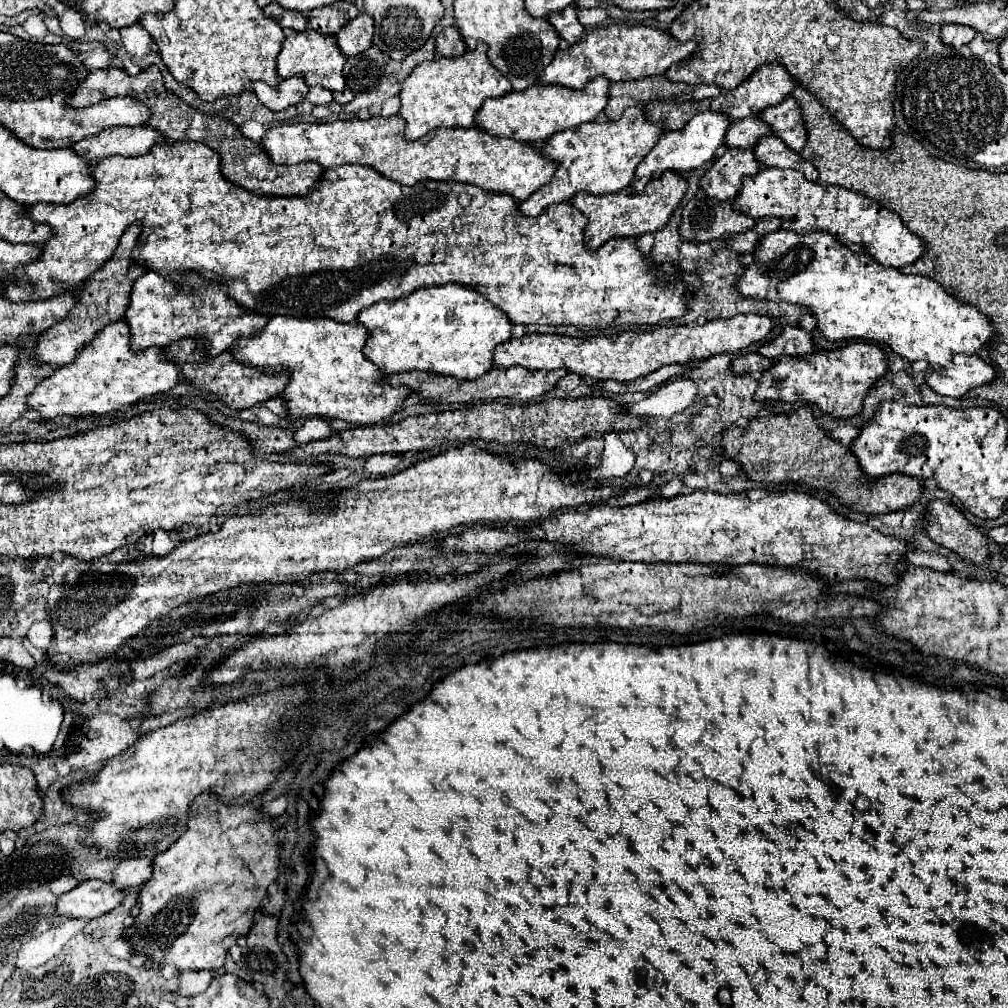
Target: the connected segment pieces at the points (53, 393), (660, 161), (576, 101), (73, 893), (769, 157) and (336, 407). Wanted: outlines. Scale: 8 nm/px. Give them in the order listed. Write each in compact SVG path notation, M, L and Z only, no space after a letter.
M115 321L107 325L95 341L91 341L83 351L69 363L59 367L51 377L37 383L27 399L29 409L35 409L43 419L53 419L59 415L101 415L117 411L123 405L147 399L155 393L173 389L181 381L179 369L163 357L163 347L143 349L135 353L131 349L131 335L127 321Z
M699 113L683 129L667 131L659 139L659 143L651 149L651 153L639 163L631 185L635 187L635 191L643 191L649 179L659 179L667 169L685 173L685 171L691 171L709 163L717 155L717 151L725 145L725 133L729 125L731 125L731 119L723 117L723 113Z
M605 77L591 79L591 83L587 83L581 91L577 91L577 89L573 91L571 87L565 87L565 85L535 83L521 93L511 91L503 97L487 99L483 103L483 107L479 109L475 121L477 121L479 127L483 127L491 135L539 143L539 141L545 141L559 131L573 129L573 127L587 123L587 121L595 121L597 115L607 105L609 85L611 83Z
M81 881L57 899L57 915L67 919L97 919L123 901L119 889L105 881Z
M767 135L763 137L757 145L755 145L755 157L767 165L767 167L781 167L781 169L797 169L801 171L809 181L815 181L815 167L809 161L803 161L803 157L799 157L797 151L787 149L787 145L783 145L783 141L779 141L779 137L775 135Z
M275 315L257 337L239 341L231 347L231 353L237 361L265 373L277 373L279 367L291 371L291 381L283 391L291 421L321 415L353 425L375 425L389 419L411 393L379 381L383 373L363 353L367 337L369 333L359 321L337 323L333 319Z

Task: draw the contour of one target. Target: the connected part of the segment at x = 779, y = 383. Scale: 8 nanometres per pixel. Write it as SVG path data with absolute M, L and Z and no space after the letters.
M851 343L835 351L817 351L803 357L781 357L759 381L755 401L779 399L785 403L817 403L833 417L853 417L863 411L863 399L887 373L887 357L871 343Z

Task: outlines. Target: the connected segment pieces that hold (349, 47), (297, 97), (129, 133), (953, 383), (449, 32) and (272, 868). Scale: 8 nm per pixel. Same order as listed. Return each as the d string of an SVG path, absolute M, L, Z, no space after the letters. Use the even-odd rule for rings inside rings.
M361 13L355 19L351 19L337 33L337 43L339 43L339 49L349 57L359 55L365 49L369 49L373 43L373 21L371 21L371 17L367 17L367 13Z
M289 77L281 81L277 87L269 87L263 81L255 81L251 83L251 89L259 97L259 101L271 111L283 111L291 105L297 105L299 101L305 99L309 91L303 77Z
M113 127L105 129L99 135L87 137L79 143L73 145L75 153L85 157L89 163L97 163L105 157L111 155L123 155L123 157L133 157L133 155L143 155L151 151L151 145L157 145L163 141L159 133L151 127Z
M955 357L947 367L933 367L925 377L927 385L939 395L963 397L975 387L987 385L995 379L995 369L977 357Z
M445 27L439 35L437 35L437 53L443 57L455 57L455 55L463 55L467 51L467 45L459 33L459 29L453 27Z
M201 793L195 797L195 801L189 805L187 831L167 851L153 859L153 875L139 889L139 913L133 919L131 933L125 935L125 941L131 945L131 949L147 957L153 967L175 965L179 973L219 969L227 951L249 931L253 913L267 895L267 887L277 879L279 845L269 823L271 819L251 805L229 807L211 793Z

